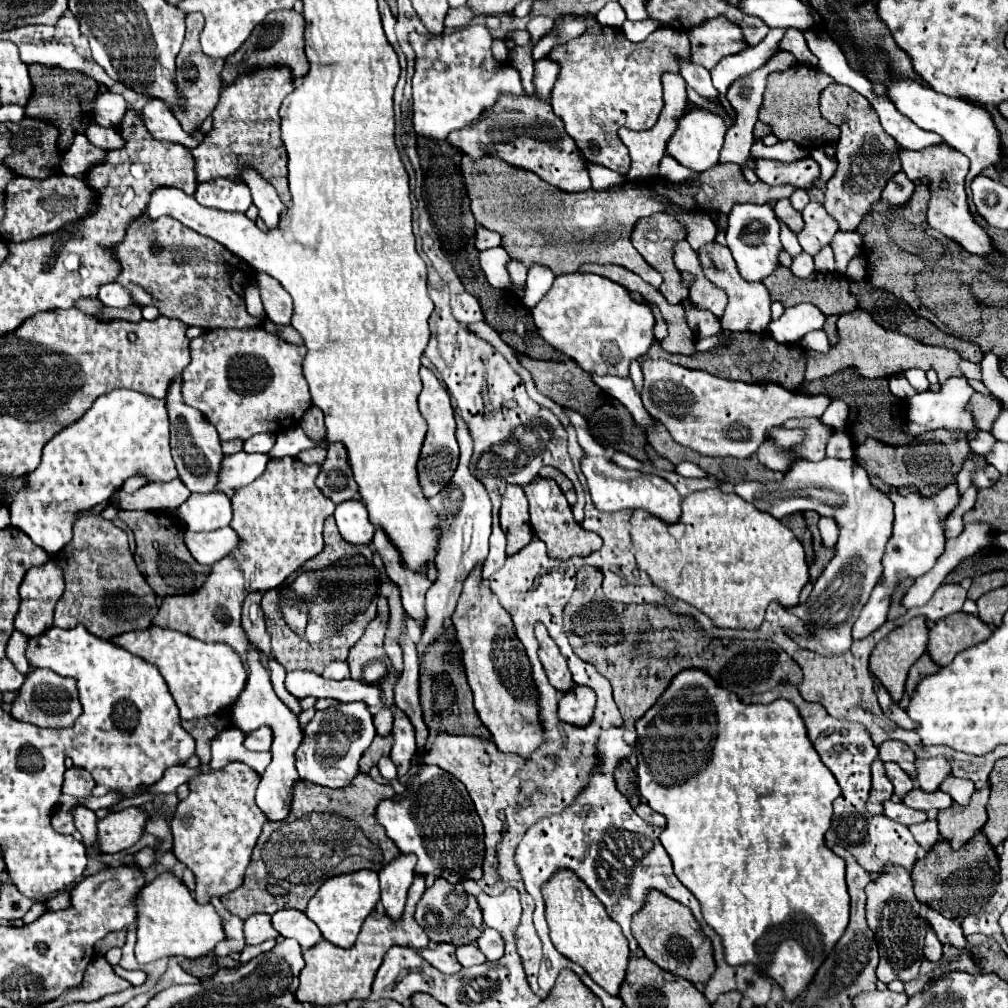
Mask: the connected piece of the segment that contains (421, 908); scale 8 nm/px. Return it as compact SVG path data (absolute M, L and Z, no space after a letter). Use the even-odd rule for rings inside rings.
M442 877L434 879L434 883L424 891L420 903L416 905L416 921L434 943L476 943L482 931L482 911L476 903L476 897L466 893L460 883L454 885Z

